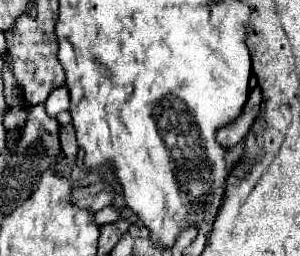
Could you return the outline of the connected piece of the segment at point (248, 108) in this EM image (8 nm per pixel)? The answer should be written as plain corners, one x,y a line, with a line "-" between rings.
255,88
255,90
251,90
251,94
249,94
249,98
247,98
247,102
245,102
245,108
243,108
243,112
239,114
239,118
233,120
233,122
227,124
227,126
221,126
221,128
217,130
217,144
225,146
227,150
233,150
235,144
239,144
241,138
243,138
243,136
247,134
247,130
251,128
255,116
259,114
259,104
261,104
261,90

